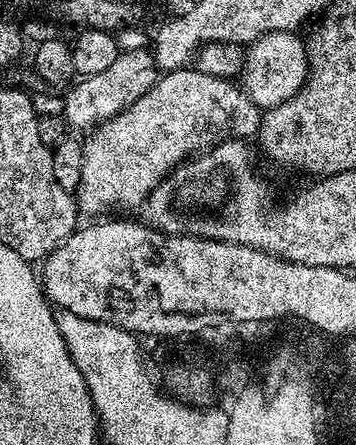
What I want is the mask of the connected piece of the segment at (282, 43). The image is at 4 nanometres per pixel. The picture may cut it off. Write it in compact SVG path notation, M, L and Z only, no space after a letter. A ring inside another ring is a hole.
M265 32L245 49L240 87L259 110L275 108L306 85L309 73L306 46L301 35L298 37L294 32Z

